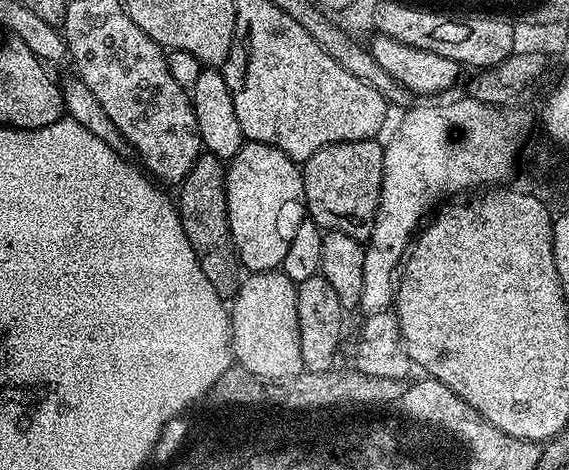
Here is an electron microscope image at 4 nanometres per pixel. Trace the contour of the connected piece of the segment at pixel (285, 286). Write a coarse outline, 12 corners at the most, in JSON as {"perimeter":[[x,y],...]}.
{"perimeter":[[246,277],[231,338],[259,375],[299,374],[297,285]]}

